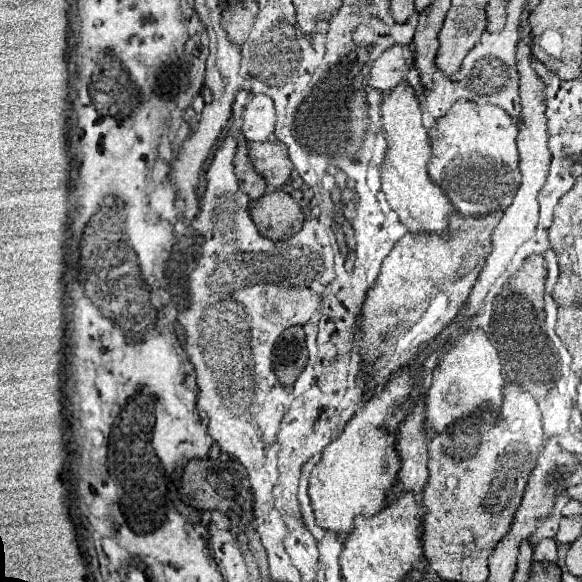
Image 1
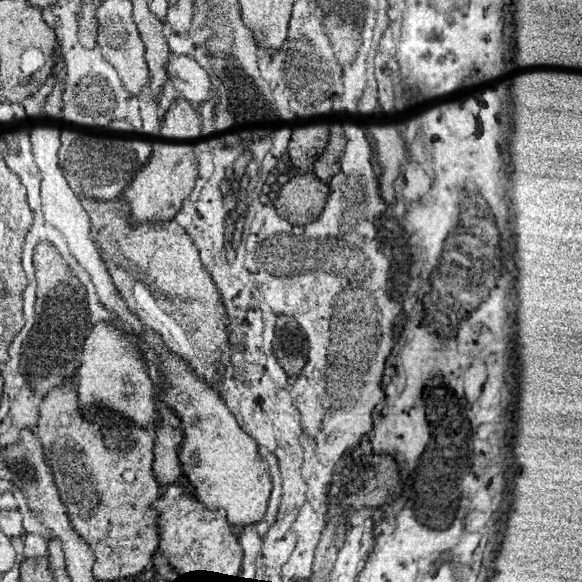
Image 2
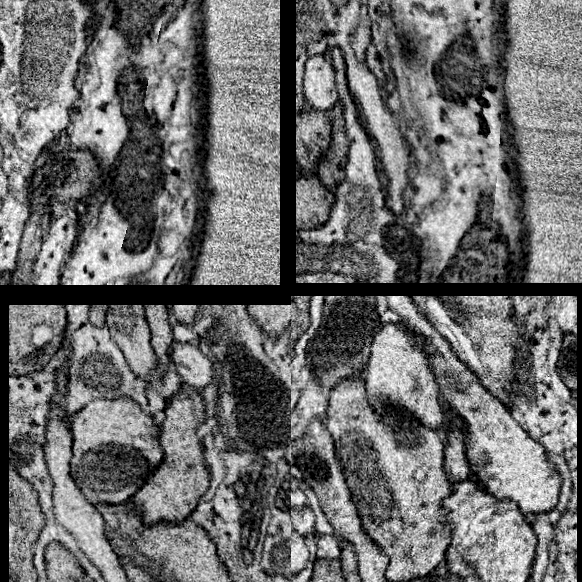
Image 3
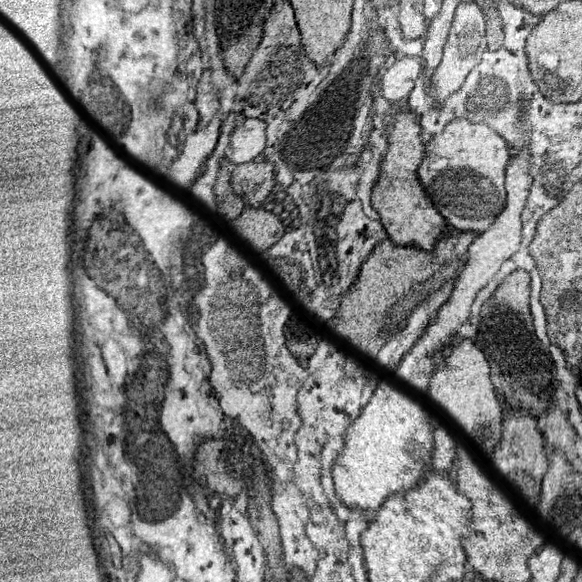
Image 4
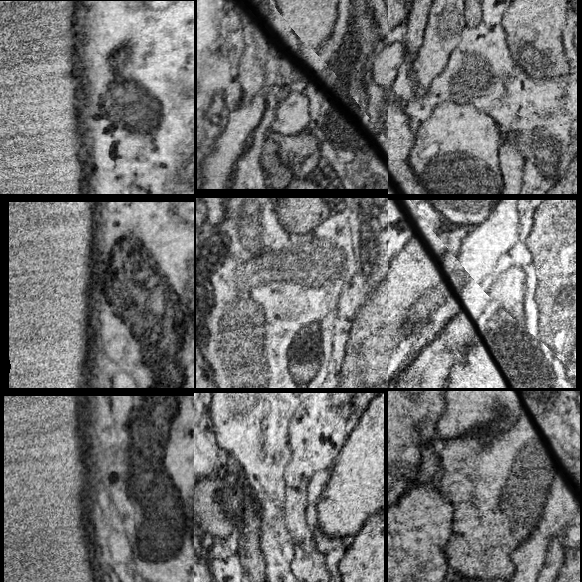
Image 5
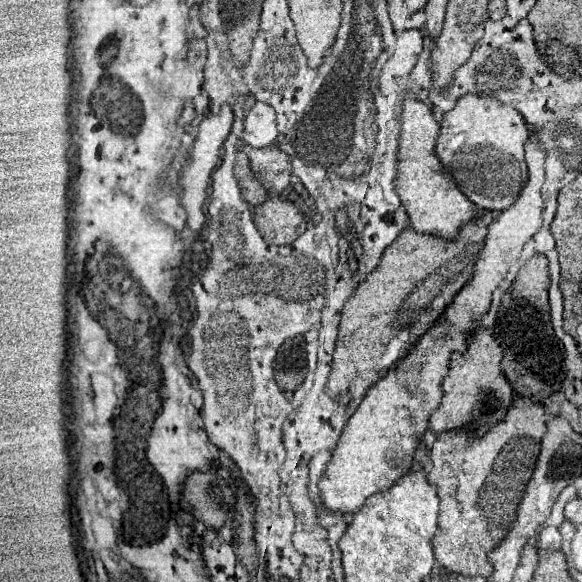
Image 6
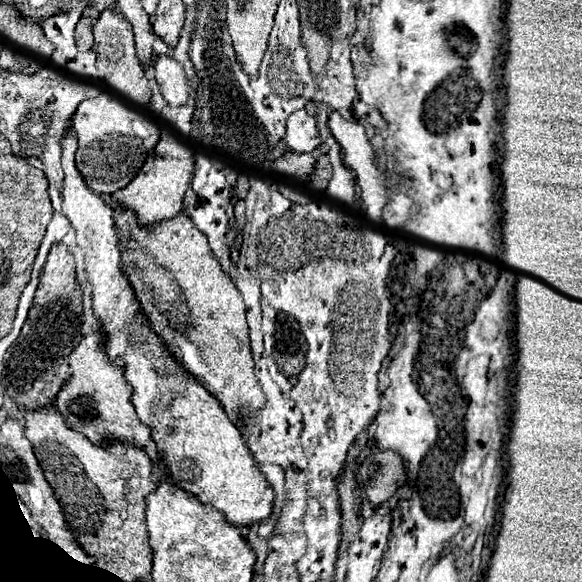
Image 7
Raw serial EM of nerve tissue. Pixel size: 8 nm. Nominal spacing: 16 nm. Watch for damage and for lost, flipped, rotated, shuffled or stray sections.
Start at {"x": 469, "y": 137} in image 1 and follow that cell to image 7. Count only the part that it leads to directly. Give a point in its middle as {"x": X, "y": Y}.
{"x": 113, "y": 133}

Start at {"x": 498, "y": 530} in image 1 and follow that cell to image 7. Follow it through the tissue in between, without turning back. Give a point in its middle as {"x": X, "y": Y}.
{"x": 98, "y": 487}

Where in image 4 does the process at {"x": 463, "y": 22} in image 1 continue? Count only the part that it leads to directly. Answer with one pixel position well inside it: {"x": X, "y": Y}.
{"x": 463, "y": 51}

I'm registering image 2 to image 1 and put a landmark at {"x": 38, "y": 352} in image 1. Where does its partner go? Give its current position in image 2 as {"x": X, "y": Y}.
{"x": 542, "y": 347}

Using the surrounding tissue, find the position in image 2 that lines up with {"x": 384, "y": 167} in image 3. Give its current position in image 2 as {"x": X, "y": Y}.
{"x": 378, "y": 159}

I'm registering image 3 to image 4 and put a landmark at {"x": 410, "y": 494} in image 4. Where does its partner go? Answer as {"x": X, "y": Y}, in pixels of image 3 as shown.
{"x": 492, "y": 497}

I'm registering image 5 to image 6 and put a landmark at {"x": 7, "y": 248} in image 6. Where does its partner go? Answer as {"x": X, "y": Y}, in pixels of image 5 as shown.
{"x": 32, "y": 248}

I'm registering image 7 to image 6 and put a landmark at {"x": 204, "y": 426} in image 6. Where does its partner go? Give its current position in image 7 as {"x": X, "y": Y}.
{"x": 379, "y": 408}

